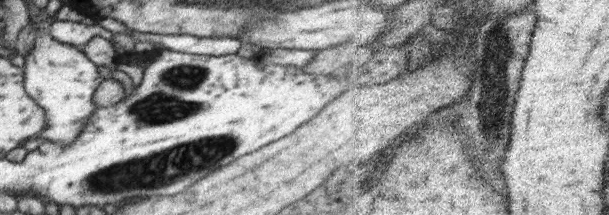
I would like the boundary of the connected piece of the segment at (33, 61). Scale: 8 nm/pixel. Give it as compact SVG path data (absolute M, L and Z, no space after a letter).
M43 28L36 34L32 49L25 55L23 77L26 93L44 109L47 117L38 139L56 145L72 145L84 129L85 121L98 109L94 104L94 93L104 78L82 48L54 39Z

